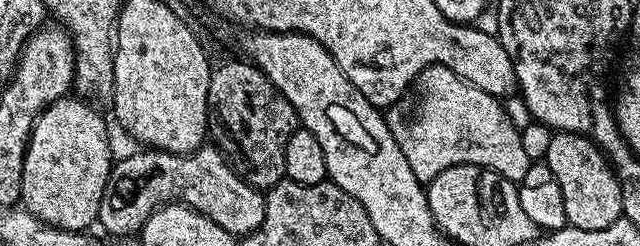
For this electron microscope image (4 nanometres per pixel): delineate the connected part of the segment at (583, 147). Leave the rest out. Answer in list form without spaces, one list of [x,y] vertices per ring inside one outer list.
[[[553,131],[548,137],[544,160],[550,166],[554,178],[558,178],[558,190],[562,190],[562,206],[566,206],[566,218],[571,227],[578,230],[606,230],[610,222],[624,216],[622,190],[616,171],[589,136]]]

